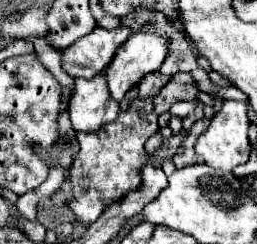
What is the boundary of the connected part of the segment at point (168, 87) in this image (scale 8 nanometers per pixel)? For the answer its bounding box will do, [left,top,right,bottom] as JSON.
[154,73,198,115]

